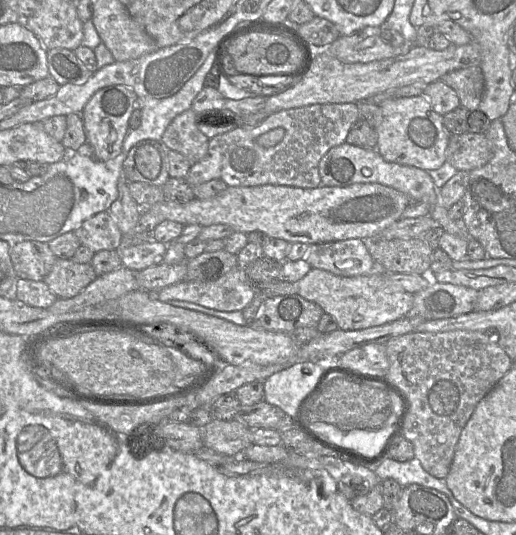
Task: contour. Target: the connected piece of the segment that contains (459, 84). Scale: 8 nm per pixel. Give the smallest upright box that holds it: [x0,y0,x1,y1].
[440,65,485,113]

